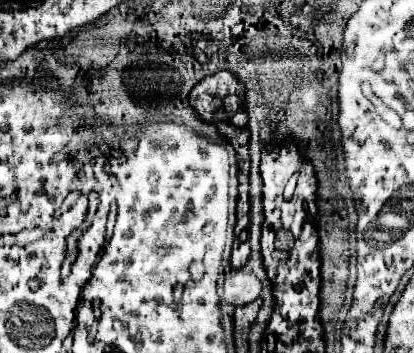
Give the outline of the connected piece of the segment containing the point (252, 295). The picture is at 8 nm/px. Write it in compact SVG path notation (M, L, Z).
M236 272L224 280L224 300L234 306L244 306L254 302L262 292L262 282L254 274Z

